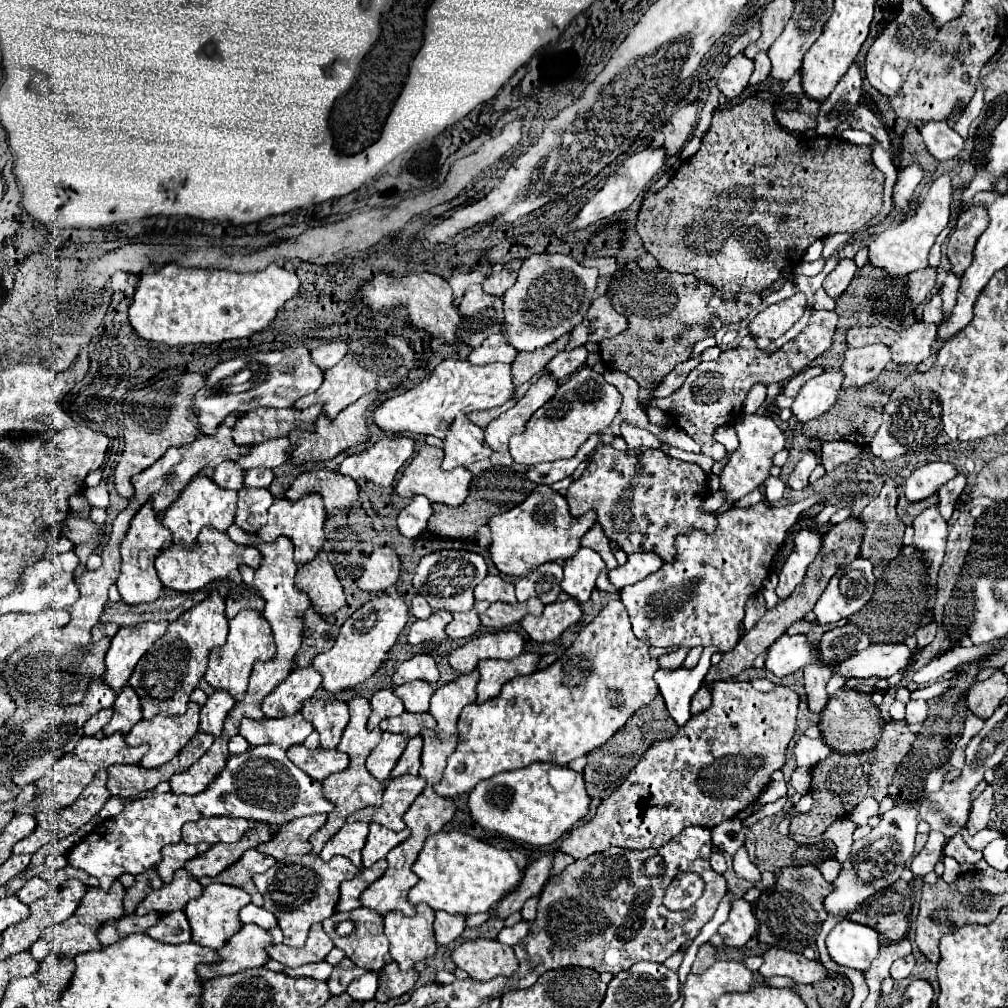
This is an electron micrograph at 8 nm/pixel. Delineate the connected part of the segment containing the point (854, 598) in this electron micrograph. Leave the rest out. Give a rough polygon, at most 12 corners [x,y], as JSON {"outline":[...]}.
{"outline":[[855,558],[813,608],[817,622],[849,618],[871,600],[873,564]]}

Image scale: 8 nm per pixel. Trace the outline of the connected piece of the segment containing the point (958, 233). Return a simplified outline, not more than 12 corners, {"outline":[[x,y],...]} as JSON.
{"outline":[[971,206],[949,234],[951,272],[963,276],[987,228],[985,206]]}

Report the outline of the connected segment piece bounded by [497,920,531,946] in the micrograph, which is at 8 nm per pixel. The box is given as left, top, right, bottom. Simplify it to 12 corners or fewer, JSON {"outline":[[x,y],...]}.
{"outline":[[531,924],[505,926],[497,940],[513,946],[527,936]]}

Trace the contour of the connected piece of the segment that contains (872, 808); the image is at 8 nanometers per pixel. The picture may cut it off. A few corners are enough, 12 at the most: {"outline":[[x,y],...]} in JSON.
{"outline":[[865,798],[851,812],[857,826],[867,824],[871,816],[879,814],[879,802]]}

